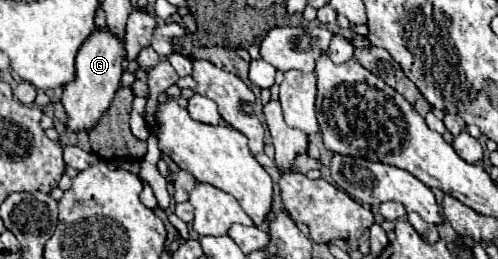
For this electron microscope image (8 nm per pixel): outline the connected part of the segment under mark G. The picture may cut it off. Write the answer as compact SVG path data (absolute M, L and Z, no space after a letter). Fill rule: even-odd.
M97 28L91 32L91 36L83 42L83 46L77 52L77 76L71 84L63 88L63 106L69 116L69 130L89 130L95 126L95 122L101 118L101 114L109 108L123 74L123 60L125 60L125 40L117 38L109 28Z

